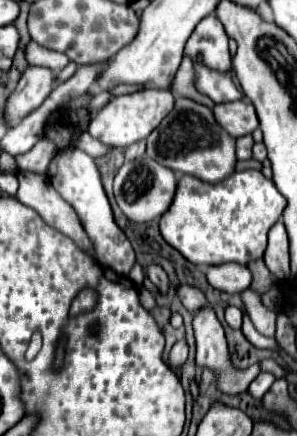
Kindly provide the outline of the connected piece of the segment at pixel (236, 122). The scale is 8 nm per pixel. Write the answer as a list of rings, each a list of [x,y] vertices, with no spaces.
[[[235,100],[235,102],[227,102],[227,104],[217,104],[213,108],[213,114],[217,116],[217,122],[233,136],[245,136],[251,134],[257,126],[257,114],[251,102],[245,100]]]

